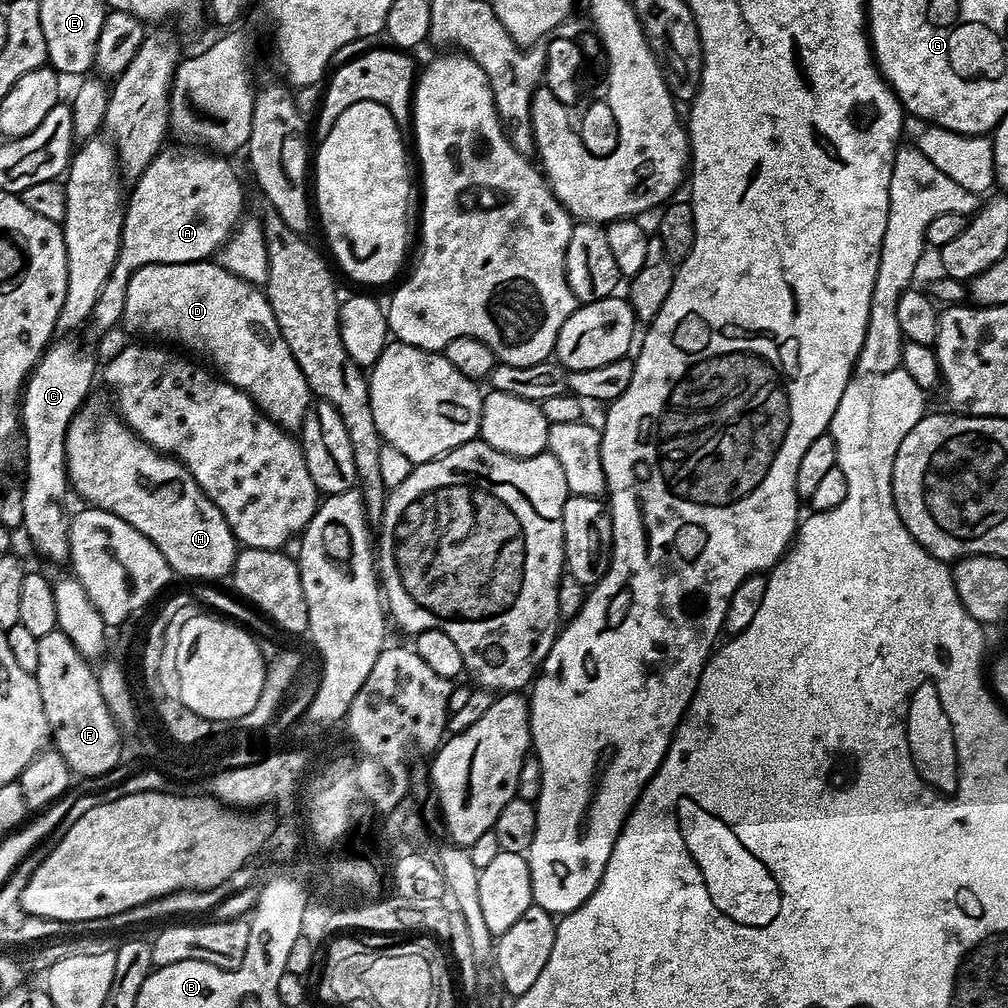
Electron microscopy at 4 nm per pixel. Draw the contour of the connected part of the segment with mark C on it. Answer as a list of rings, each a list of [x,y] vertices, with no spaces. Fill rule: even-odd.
[[[58,340],[49,343],[35,368],[29,372],[19,401],[24,462],[22,532],[28,535],[38,555],[56,564],[68,560],[70,516],[64,513],[64,499],[70,496],[70,485],[64,438],[73,416],[87,401],[84,399],[92,388],[92,379],[98,376],[95,355],[89,349],[87,352],[76,340]]]

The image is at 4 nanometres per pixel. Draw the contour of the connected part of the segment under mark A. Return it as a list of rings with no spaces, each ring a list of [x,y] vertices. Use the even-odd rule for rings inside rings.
[[[196,146],[176,147],[161,150],[127,193],[118,258],[90,313],[97,333],[121,323],[126,286],[139,268],[215,257],[245,215],[244,188],[225,157]]]

